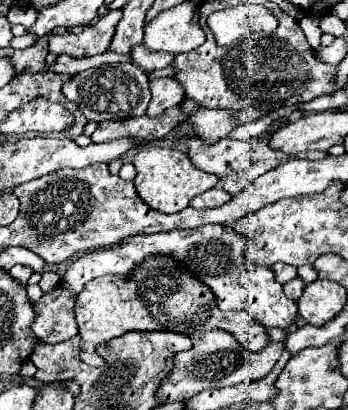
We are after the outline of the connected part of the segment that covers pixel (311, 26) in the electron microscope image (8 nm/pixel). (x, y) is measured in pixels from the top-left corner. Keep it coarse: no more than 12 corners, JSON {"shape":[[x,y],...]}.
{"shape":[[306,16],[299,21],[314,50],[320,46],[323,34],[320,16]]}

